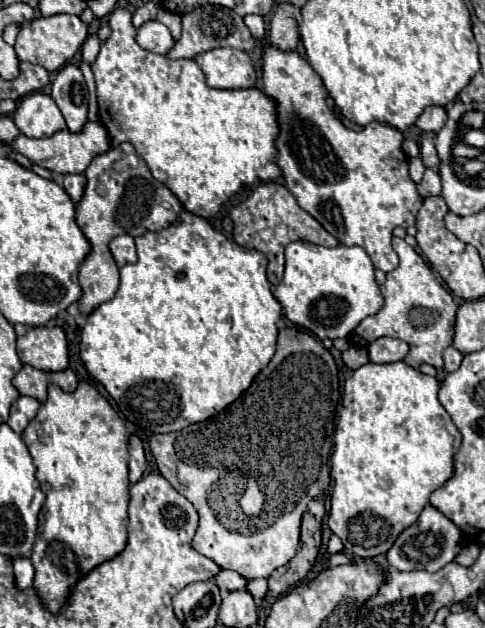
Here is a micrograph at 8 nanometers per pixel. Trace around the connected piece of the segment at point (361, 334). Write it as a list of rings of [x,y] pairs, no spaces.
[[[393,238],[393,248],[399,256],[399,266],[391,272],[387,272],[387,280],[381,286],[381,294],[383,294],[383,308],[375,314],[375,316],[367,316],[365,320],[359,322],[359,326],[351,332],[349,342],[351,344],[371,344],[377,338],[389,336],[389,338],[397,338],[409,344],[409,354],[403,360],[405,364],[409,364],[411,368],[419,368],[421,364],[431,364],[435,368],[443,366],[443,350],[453,342],[453,324],[455,324],[455,312],[457,312],[457,304],[453,302],[451,294],[437,282],[437,278],[433,276],[431,268],[423,262],[423,258],[415,252],[415,248],[411,248],[403,238]]]

